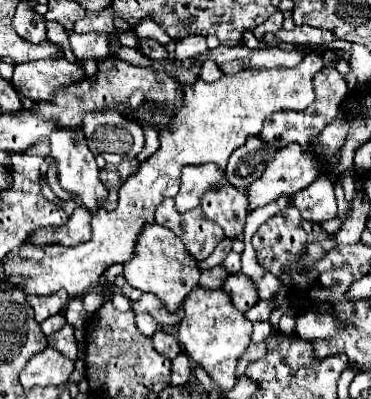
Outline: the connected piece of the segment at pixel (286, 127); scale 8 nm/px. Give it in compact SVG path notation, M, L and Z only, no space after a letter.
M325 67L321 69L315 77L313 77L313 89L315 89L315 101L305 109L305 111L281 111L277 115L269 115L269 119L265 119L263 129L259 131L259 139L281 149L289 143L297 143L301 145L303 151L309 151L313 139L323 131L325 125L329 125L335 117L339 117L339 109L341 105L346 105L349 102L355 103L355 93L351 93L347 89L345 77L335 69L335 67Z

